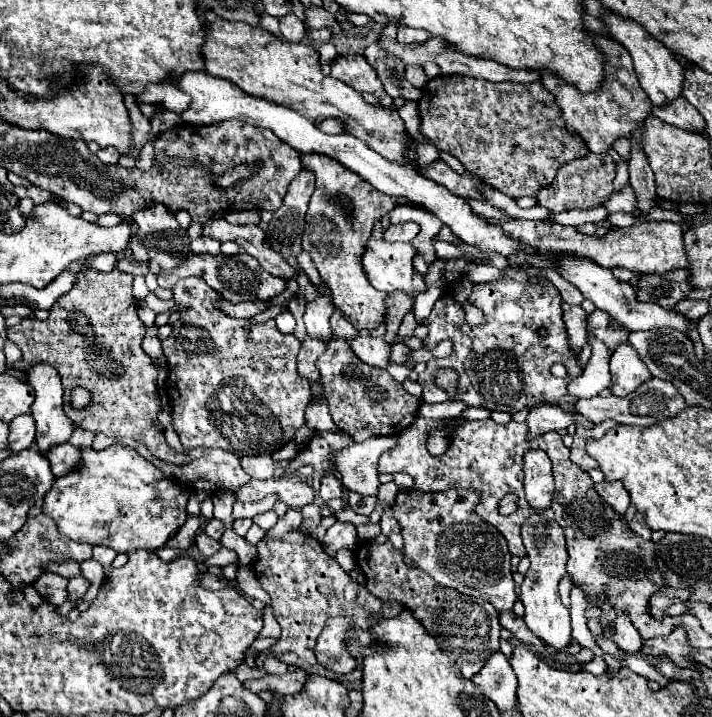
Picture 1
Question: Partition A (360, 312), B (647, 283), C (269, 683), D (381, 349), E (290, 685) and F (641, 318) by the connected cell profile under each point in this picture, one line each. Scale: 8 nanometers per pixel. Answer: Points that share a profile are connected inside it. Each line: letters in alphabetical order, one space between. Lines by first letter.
A
B
C E
D
F

